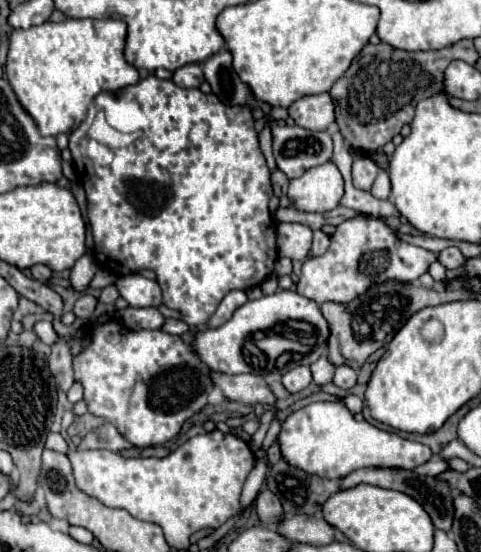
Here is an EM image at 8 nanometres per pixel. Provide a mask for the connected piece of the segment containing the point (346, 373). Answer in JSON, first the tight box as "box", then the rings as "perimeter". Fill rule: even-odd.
{"box":[334,367,356,391],"perimeter":[[[338,367],[336,373],[334,373],[334,385],[338,385],[340,389],[344,391],[350,391],[354,385],[356,385],[356,371],[350,369],[350,367]]]}

